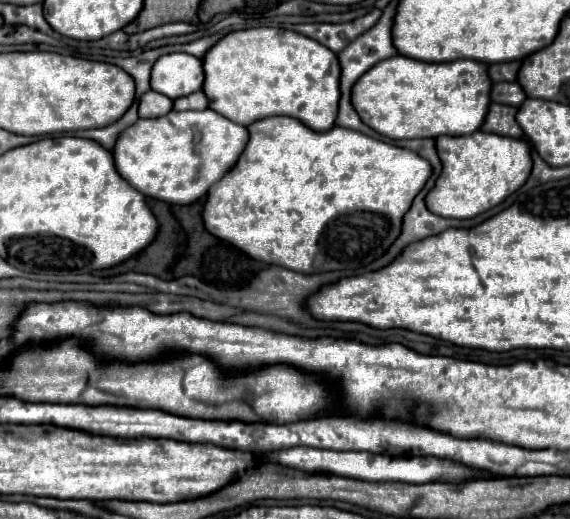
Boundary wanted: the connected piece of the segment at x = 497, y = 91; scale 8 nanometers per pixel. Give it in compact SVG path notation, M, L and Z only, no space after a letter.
M494 83L490 97L494 103L512 105L512 107L519 107L526 99L524 91L516 83Z

